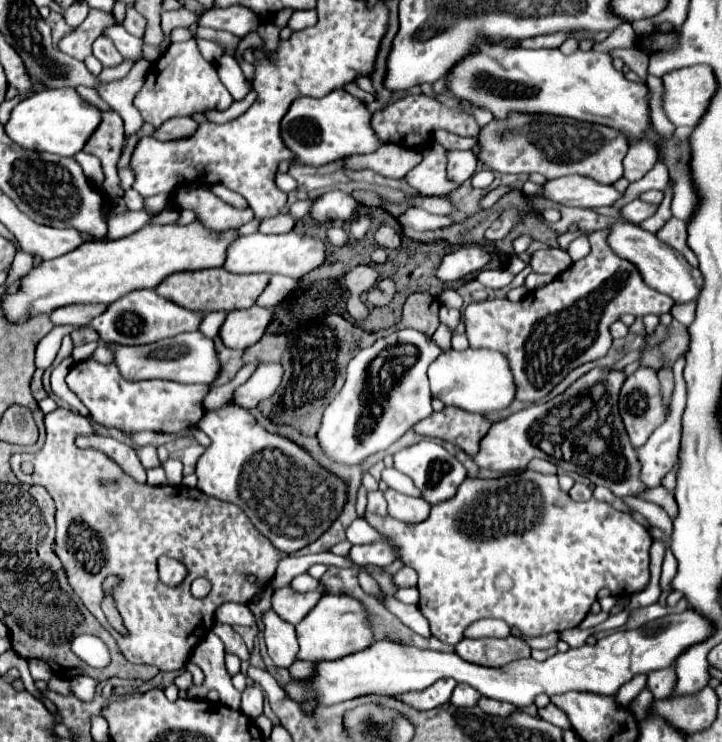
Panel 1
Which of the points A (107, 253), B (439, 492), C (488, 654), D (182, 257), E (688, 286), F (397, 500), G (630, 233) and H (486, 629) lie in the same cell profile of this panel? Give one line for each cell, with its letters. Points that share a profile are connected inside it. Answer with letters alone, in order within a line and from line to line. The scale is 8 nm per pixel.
A D
B
C
E G
F
H

